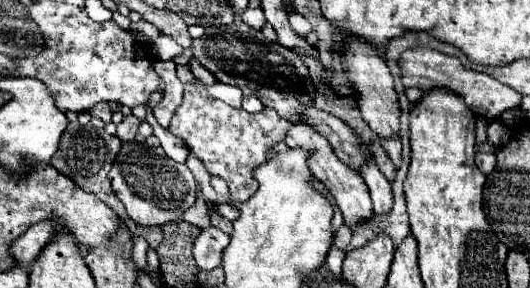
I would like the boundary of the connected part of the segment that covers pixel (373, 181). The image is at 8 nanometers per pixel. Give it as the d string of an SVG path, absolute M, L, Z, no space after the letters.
M369 155L367 165L363 165L361 175L371 191L371 199L373 199L373 211L377 215L381 213L389 213L389 209L393 207L393 193L391 193L391 185L389 181L381 175L381 171L377 169L373 157Z

